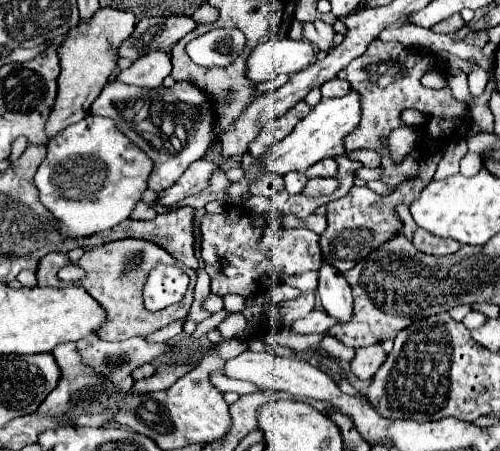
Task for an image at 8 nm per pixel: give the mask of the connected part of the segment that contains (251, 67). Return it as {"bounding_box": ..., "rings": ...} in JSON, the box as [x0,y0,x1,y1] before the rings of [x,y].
{"bounding_box":[245,40,313,84],"rings":[[[269,40],[255,46],[245,64],[245,76],[253,84],[275,80],[279,74],[295,74],[313,62],[313,46],[305,40]]]}

